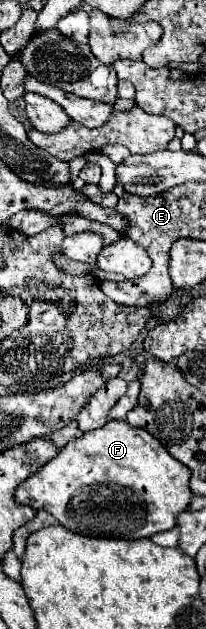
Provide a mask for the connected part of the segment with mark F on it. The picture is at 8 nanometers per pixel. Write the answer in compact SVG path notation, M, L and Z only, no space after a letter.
M108 420L102 428L96 428L96 430L90 430L90 432L84 432L76 438L72 438L64 448L60 448L60 452L46 464L42 466L36 474L32 474L28 480L22 482L22 486L18 486L16 490L16 502L18 504L24 504L24 506L30 506L34 510L46 510L50 512L64 528L68 528L70 532L76 532L76 534L84 534L84 536L100 536L100 538L126 538L126 540L132 540L132 538L150 538L152 534L156 532L164 532L164 530L170 530L176 526L176 516L180 512L184 512L190 504L190 486L188 486L188 480L190 480L190 470L186 466L182 466L176 458L172 458L168 454L168 450L154 438L150 436L144 428L132 428L126 420Z

